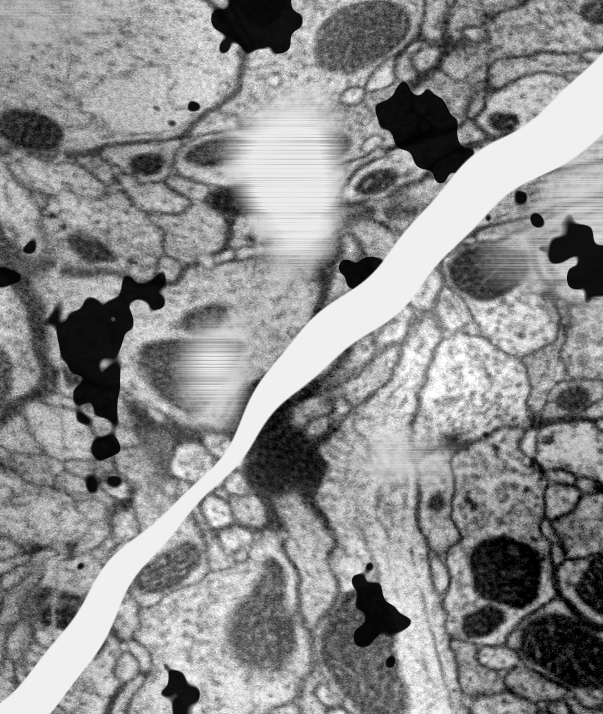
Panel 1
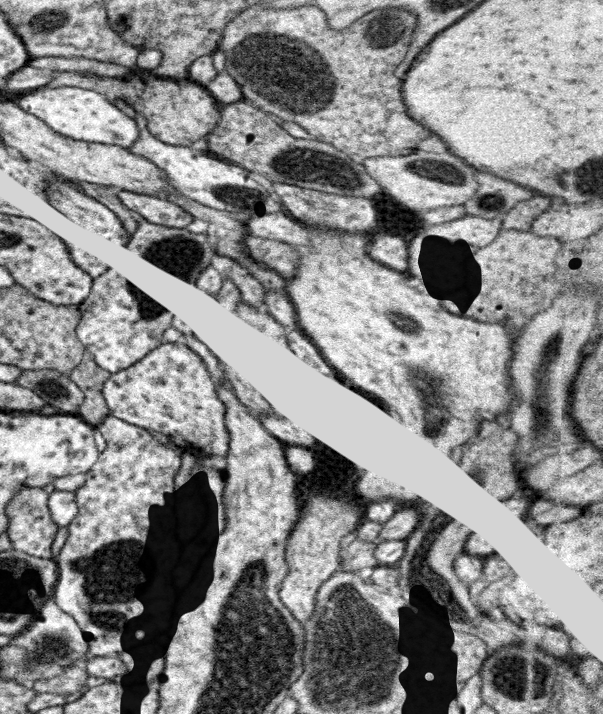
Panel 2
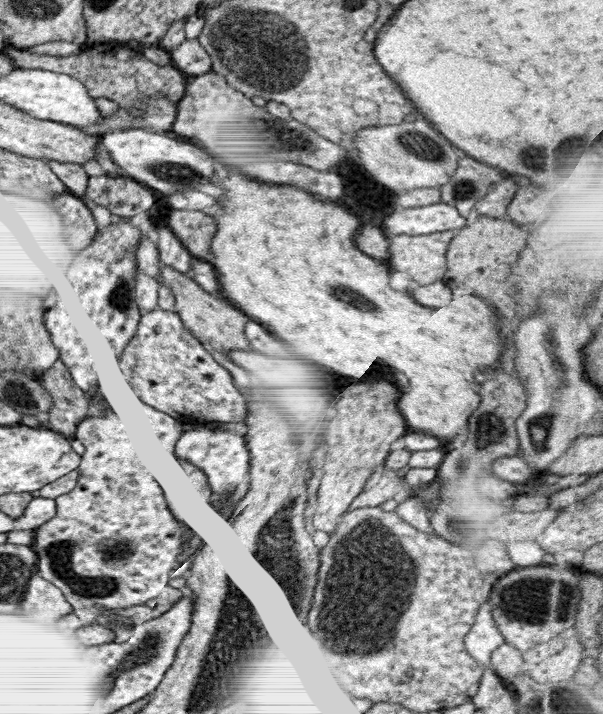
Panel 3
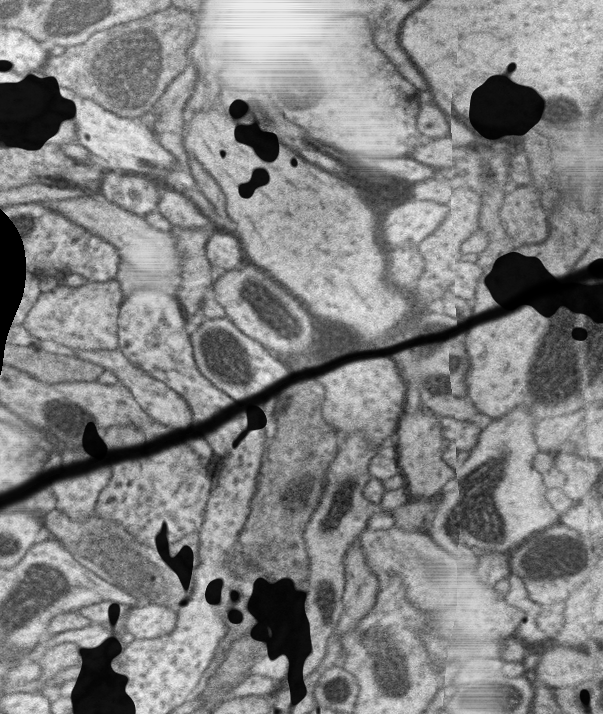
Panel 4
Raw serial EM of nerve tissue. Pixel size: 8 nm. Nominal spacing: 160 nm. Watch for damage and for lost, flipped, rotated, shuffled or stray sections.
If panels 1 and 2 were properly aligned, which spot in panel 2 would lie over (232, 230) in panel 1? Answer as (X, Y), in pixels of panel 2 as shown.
(407, 253)

